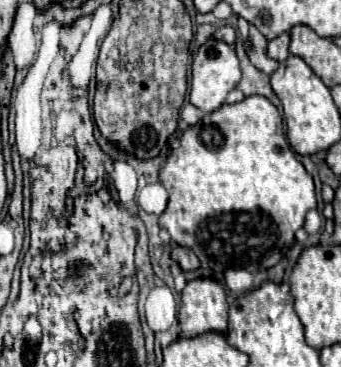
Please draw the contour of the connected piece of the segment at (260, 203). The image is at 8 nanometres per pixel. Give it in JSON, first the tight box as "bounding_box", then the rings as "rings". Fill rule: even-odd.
{"bounding_box":[159,97,317,273],"rings":[[[245,97],[241,103],[223,105],[205,115],[195,127],[189,127],[179,141],[179,149],[173,149],[159,173],[169,193],[169,205],[159,217],[159,227],[171,235],[173,243],[193,249],[201,267],[213,273],[225,273],[227,269],[257,273],[277,265],[283,253],[293,245],[307,211],[317,207],[313,179],[291,151],[277,107],[265,97]]]}

